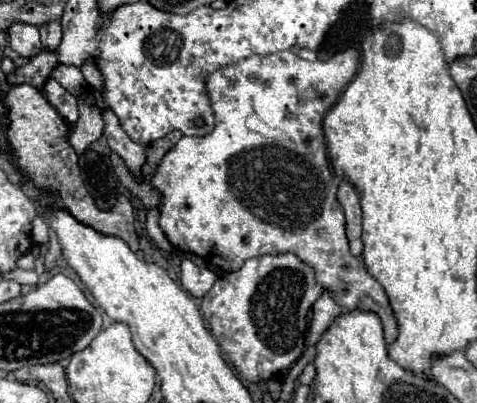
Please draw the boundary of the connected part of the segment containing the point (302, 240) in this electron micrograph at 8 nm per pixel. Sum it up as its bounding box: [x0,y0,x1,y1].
[153,44,397,344]

